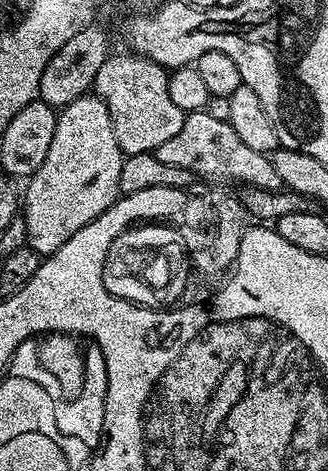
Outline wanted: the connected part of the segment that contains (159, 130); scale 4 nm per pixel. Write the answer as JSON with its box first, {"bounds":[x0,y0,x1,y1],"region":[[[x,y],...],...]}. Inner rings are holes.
{"bounds":[94,53,186,155],"region":[[[112,53],[106,61],[102,61],[102,69],[98,69],[96,74],[94,91],[103,99],[110,113],[114,135],[118,137],[118,145],[125,155],[147,151],[155,153],[158,145],[170,141],[170,137],[182,129],[186,112],[178,109],[170,97],[169,68],[158,65],[145,55],[127,54]]]}

